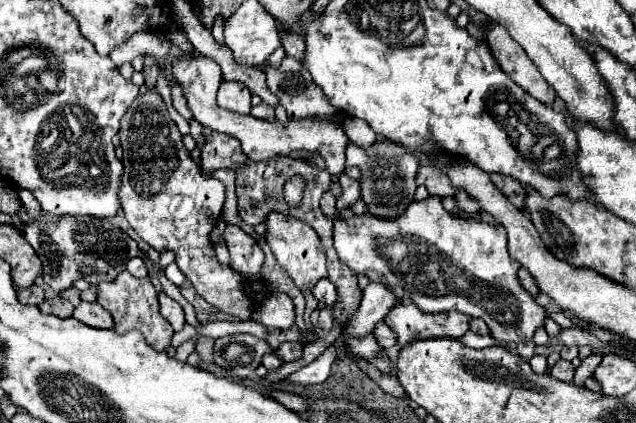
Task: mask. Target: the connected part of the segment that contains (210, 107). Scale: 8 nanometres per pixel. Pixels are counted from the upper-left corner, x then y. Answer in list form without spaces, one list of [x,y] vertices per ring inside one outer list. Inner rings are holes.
[[[201,55],[193,61],[177,61],[173,65],[173,73],[177,73],[177,81],[185,85],[185,97],[189,101],[189,109],[193,117],[203,125],[211,127],[213,131],[227,133],[231,137],[237,137],[241,141],[243,153],[253,161],[267,161],[273,157],[293,157],[293,159],[309,159],[309,157],[321,157],[325,159],[325,167],[331,175],[341,175],[345,165],[345,149],[351,143],[343,125],[335,121],[317,121],[317,119],[289,119],[287,123],[281,123],[279,119],[267,121],[257,119],[253,115],[239,115],[227,109],[221,109],[215,101],[217,89],[221,85],[221,69],[219,65]]]

